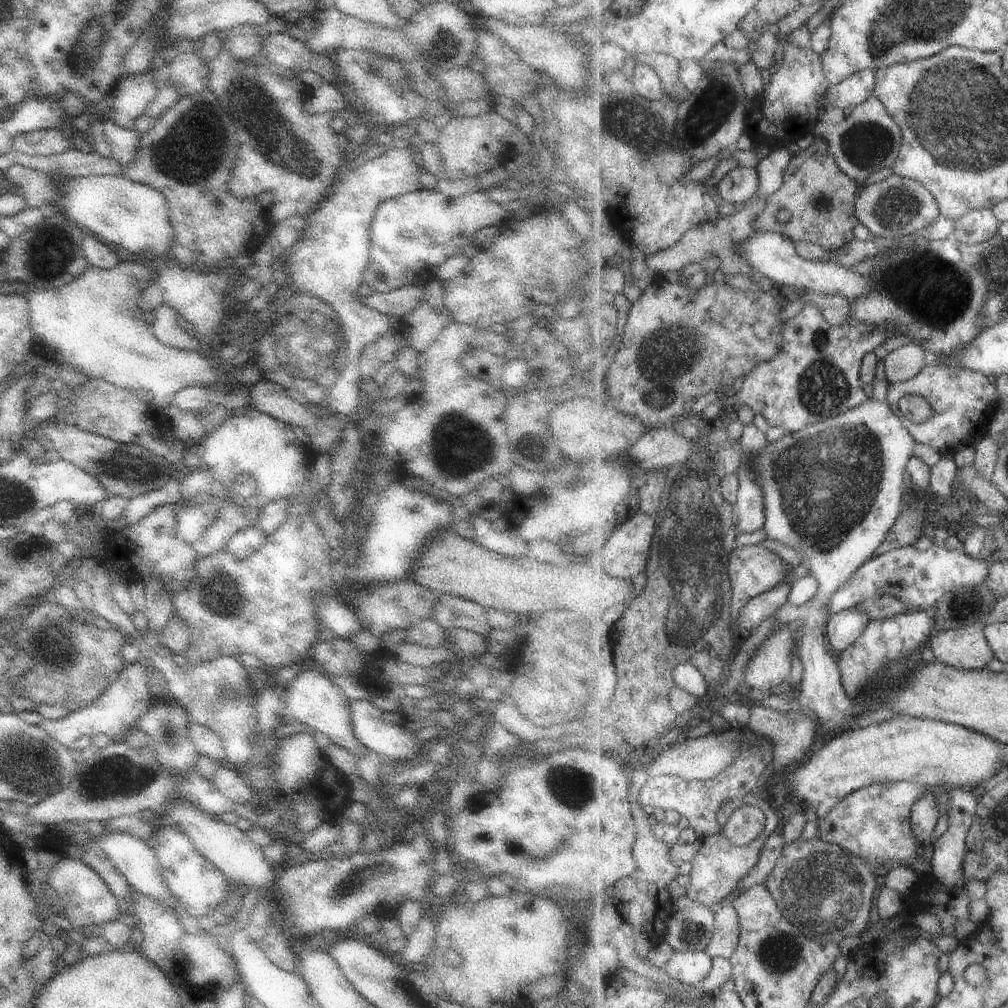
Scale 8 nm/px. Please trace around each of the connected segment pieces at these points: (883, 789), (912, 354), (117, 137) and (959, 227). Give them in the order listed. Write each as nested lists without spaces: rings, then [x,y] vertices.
[[[914,781],[881,782],[855,790],[840,801],[831,813],[818,820],[819,837],[844,847],[856,857],[864,858],[873,865],[904,864],[910,860],[910,816],[916,802],[924,794],[934,792],[934,787],[922,786]]]
[[[903,345],[889,353],[884,364],[890,384],[911,381],[928,364],[928,352],[922,345]]]
[[[106,118],[103,121],[103,131],[106,140],[110,142],[113,148],[113,156],[118,164],[130,166],[132,162],[136,162],[138,148],[140,148],[140,142],[142,142],[141,133],[138,130],[122,128],[111,118]]]
[[[977,208],[956,219],[952,238],[964,244],[982,244],[992,240],[1000,232],[1000,226],[1002,222],[991,208]]]

